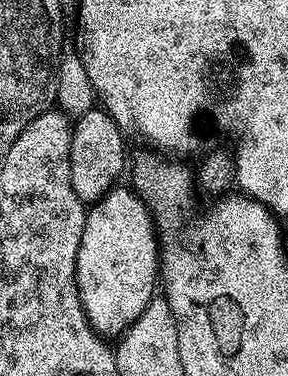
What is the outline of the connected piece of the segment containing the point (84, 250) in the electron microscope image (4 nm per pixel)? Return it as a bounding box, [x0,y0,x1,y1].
[76,188,160,339]

